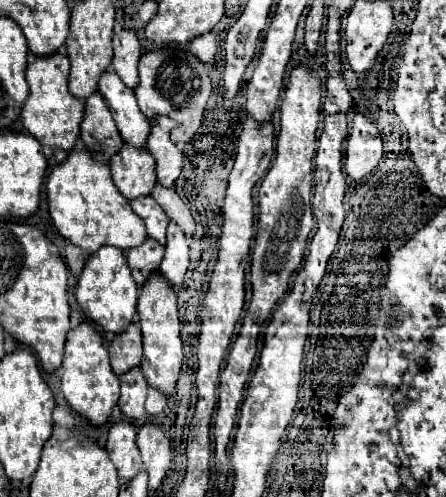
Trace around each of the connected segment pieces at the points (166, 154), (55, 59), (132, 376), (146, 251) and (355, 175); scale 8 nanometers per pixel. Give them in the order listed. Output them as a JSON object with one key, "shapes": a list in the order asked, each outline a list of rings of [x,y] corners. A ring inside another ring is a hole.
{"shapes":[[[[157,117],[157,121],[151,121],[151,133],[147,141],[147,149],[151,151],[155,159],[155,171],[157,181],[161,185],[173,187],[175,179],[179,177],[183,169],[183,153],[177,149],[177,145],[169,139],[169,131],[175,127],[175,121],[169,121],[165,117]]],[[[51,53],[51,55],[33,55],[29,57],[29,65],[25,71],[27,83],[29,83],[29,97],[21,111],[21,121],[25,125],[25,131],[29,131],[41,145],[47,145],[51,149],[61,147],[65,151],[71,151],[77,137],[79,137],[79,123],[83,119],[83,101],[73,97],[67,89],[67,75],[69,75],[69,59],[63,53]]],[[[129,369],[129,373],[123,373],[119,377],[121,381],[121,397],[119,397],[119,407],[121,411],[137,419],[145,413],[145,395],[147,395],[147,381],[141,373],[141,369]]],[[[147,237],[141,245],[137,245],[137,249],[129,249],[129,253],[125,253],[129,267],[133,271],[133,279],[139,283],[139,287],[143,285],[143,281],[151,271],[159,269],[163,253],[165,253],[163,245],[153,241],[151,237]]],[[[355,115],[353,129],[347,139],[345,151],[345,171],[351,179],[359,181],[367,173],[371,173],[383,157],[383,143],[381,133],[363,115]]]]}

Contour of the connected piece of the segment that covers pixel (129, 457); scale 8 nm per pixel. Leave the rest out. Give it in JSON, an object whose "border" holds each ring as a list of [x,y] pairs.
{"border":[[[129,421],[113,423],[109,429],[107,451],[119,471],[119,477],[127,481],[133,479],[143,469],[135,437],[137,437],[137,427]]]}

